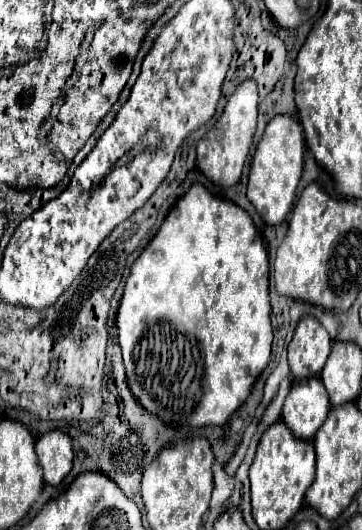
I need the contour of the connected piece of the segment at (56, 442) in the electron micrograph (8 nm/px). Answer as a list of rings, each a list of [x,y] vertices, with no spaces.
[[[51,430],[37,440],[35,450],[43,466],[43,480],[51,486],[57,486],[71,470],[73,462],[71,438],[63,430]]]

